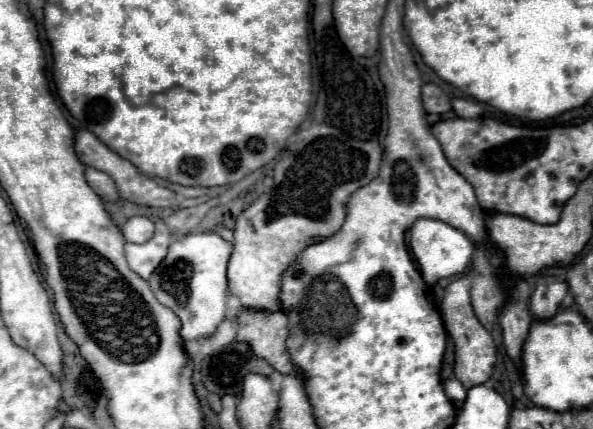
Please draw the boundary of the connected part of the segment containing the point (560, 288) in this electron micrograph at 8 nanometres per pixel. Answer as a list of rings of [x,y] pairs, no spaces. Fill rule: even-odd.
[[[546,276],[546,278],[538,278],[532,298],[530,298],[530,310],[532,316],[536,316],[538,320],[546,320],[552,318],[562,302],[562,298],[568,294],[568,284],[564,280],[556,280],[554,276]]]

